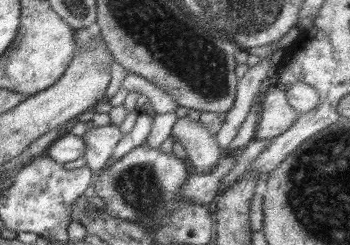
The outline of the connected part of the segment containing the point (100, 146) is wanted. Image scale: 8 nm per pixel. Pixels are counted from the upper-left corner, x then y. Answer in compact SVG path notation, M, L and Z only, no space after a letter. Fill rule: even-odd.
M113 122L106 126L94 126L89 124L83 138L87 143L87 153L83 155L86 159L86 167L90 171L98 171L105 167L105 163L112 156L116 143L123 136L120 126Z

